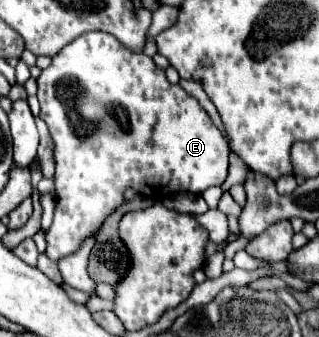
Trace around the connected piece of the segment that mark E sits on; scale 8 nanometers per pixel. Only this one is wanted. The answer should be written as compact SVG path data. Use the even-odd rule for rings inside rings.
M94 31L94 33L84 33L80 35L76 41L72 41L70 45L66 45L54 59L52 59L52 65L48 69L42 71L42 75L38 77L38 101L40 101L40 119L48 125L50 129L50 135L54 139L54 161L56 161L56 175L54 175L54 181L56 181L56 209L54 209L54 223L50 225L50 229L46 231L46 255L58 263L60 259L76 253L76 249L80 249L80 245L84 243L84 239L92 237L100 225L104 223L104 219L114 213L120 205L122 205L122 193L126 189L136 189L140 195L144 197L152 197L152 185L154 185L154 199L164 199L166 195L172 195L172 193L202 193L206 191L208 187L214 187L214 185L222 185L228 177L228 155L230 155L230 147L228 143L224 141L222 133L218 131L218 127L212 123L212 119L208 117L208 113L200 107L200 103L190 97L180 85L172 85L168 83L166 75L162 69L158 69L154 65L154 61L150 57L146 57L144 53L132 53L128 51L126 47L122 47L112 35L108 33L102 33L102 31ZM86 123L92 123L96 125L96 129L92 133L84 133L80 135L76 131L78 125L86 125Z

